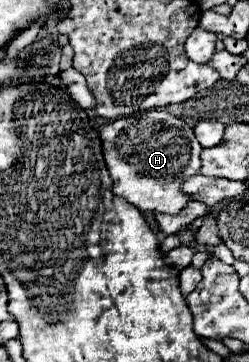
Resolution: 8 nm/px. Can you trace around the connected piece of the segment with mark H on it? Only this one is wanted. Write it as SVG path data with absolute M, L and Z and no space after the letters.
M148 110L130 118L112 120L100 126L98 132L116 196L122 196L140 212L156 210L162 214L178 214L190 202L190 196L182 194L180 186L198 174L202 146L184 120L164 110Z

